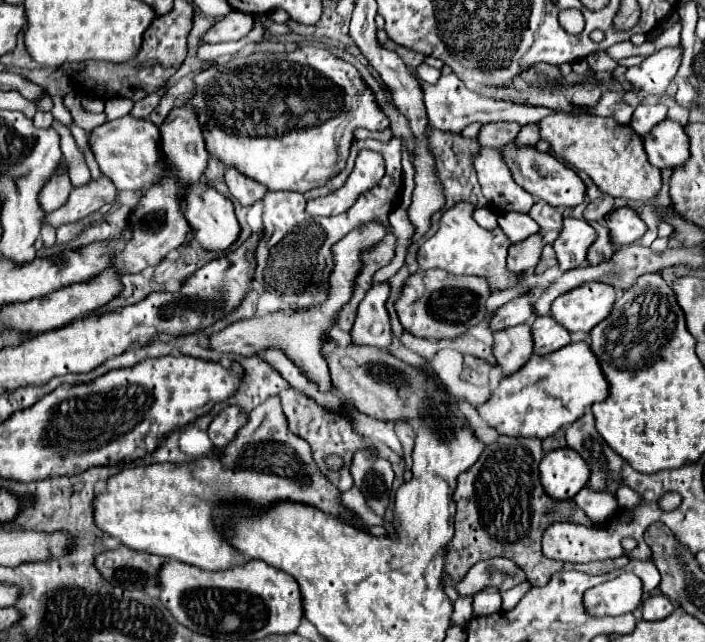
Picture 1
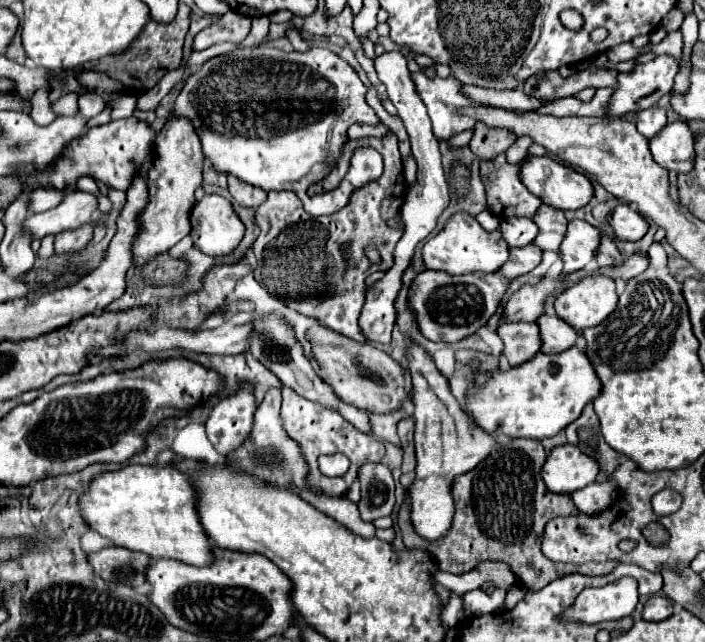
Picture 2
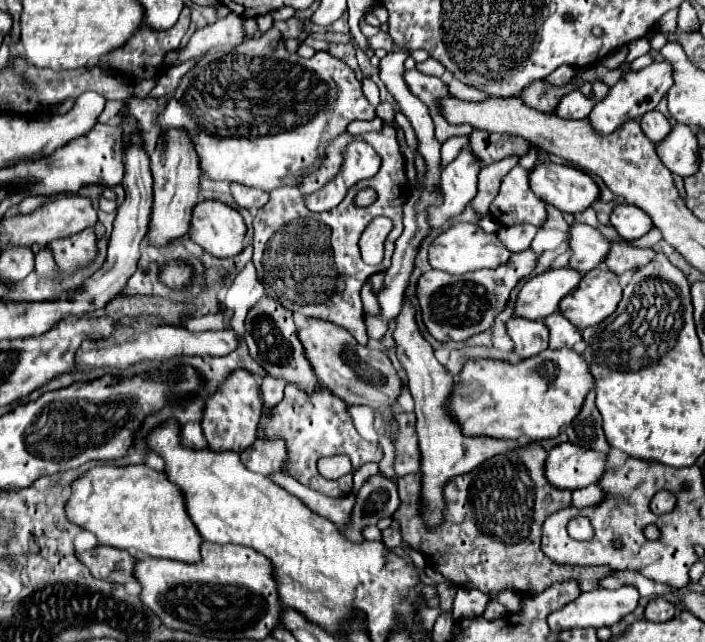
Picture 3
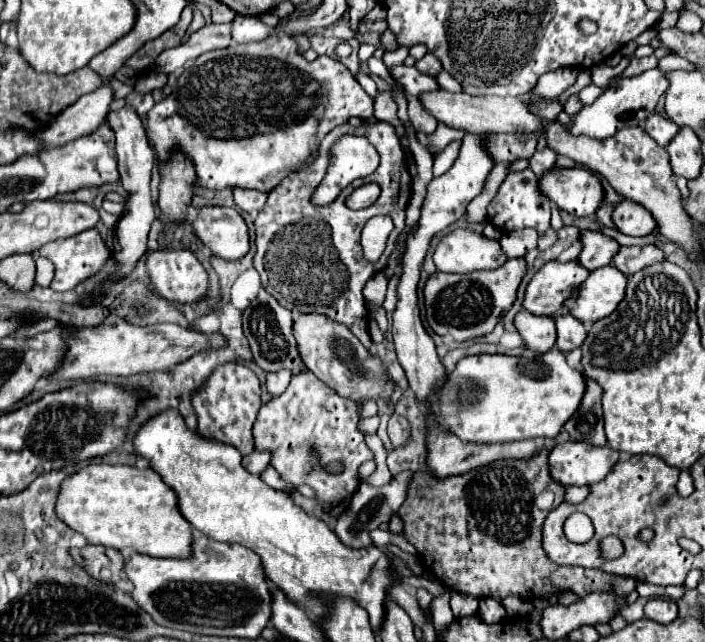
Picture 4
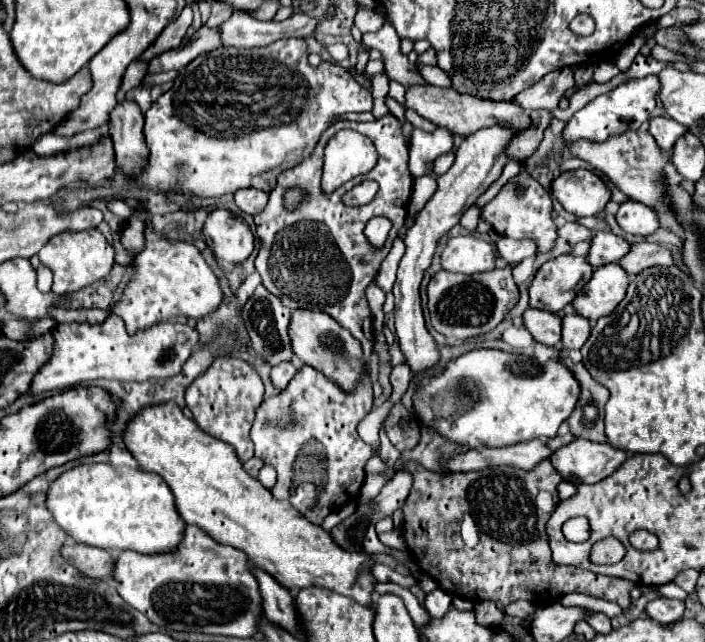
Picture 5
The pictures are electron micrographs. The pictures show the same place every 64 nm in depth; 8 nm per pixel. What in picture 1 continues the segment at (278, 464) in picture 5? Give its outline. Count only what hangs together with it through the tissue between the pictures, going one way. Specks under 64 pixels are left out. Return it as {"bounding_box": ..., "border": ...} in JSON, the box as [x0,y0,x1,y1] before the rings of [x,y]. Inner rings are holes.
{"bounding_box":[278,388,372,492],"border":[[[292,388],[280,392],[278,396],[280,396],[280,400],[282,400],[282,410],[284,410],[286,418],[288,418],[290,430],[292,430],[294,434],[298,434],[300,438],[308,440],[308,444],[310,444],[310,448],[312,448],[312,456],[314,456],[316,464],[324,470],[324,474],[328,476],[328,480],[332,480],[332,484],[336,484],[336,486],[340,488],[340,492],[350,490],[350,488],[352,488],[352,476],[350,476],[350,472],[348,472],[348,464],[350,464],[350,460],[352,460],[352,454],[354,454],[356,450],[360,450],[360,448],[366,448],[366,446],[372,448],[372,446],[370,446],[362,436],[358,436],[358,434],[352,430],[350,422],[348,422],[344,416],[330,414],[328,410],[324,410],[322,406],[318,406],[314,400],[310,400],[308,396],[304,396],[304,394],[300,394],[300,392],[292,390]],[[334,454],[340,456],[342,462],[344,462],[344,466],[342,466],[340,470],[330,470],[330,468],[326,466],[326,458],[328,458],[328,456],[334,456]]]}

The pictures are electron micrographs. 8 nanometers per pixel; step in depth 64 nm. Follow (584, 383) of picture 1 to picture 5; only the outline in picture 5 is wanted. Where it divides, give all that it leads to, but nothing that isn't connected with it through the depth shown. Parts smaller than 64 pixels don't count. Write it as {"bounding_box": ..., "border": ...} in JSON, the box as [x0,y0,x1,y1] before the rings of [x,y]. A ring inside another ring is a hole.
{"bounding_box":[414,350,580,446],"border":[[[472,350],[462,354],[458,360],[452,360],[442,374],[432,376],[424,386],[418,386],[414,410],[422,424],[438,430],[444,438],[458,446],[508,446],[532,438],[554,438],[560,424],[572,414],[578,396],[580,384],[576,384],[576,376],[562,364],[562,360],[558,360],[558,356],[538,362],[530,356],[500,350]]]}

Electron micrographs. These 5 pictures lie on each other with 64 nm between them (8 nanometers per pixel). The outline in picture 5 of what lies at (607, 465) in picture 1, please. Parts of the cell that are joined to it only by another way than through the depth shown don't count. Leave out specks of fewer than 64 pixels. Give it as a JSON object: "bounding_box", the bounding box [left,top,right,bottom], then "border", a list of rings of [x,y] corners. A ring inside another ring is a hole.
{"bounding_box":[564,360,608,442],"border":[[[564,360],[564,364],[574,372],[582,388],[578,404],[574,412],[570,414],[570,418],[566,420],[570,426],[570,432],[576,438],[586,438],[592,442],[606,442],[604,404],[608,400],[608,390],[596,380],[592,380],[592,376],[588,376],[588,370],[582,364],[572,366],[568,360]]]}

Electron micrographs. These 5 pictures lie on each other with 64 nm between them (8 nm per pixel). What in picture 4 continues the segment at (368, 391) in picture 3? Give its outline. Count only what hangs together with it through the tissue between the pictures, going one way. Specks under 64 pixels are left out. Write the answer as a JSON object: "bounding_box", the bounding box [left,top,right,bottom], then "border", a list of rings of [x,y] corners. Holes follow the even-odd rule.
{"bounding_box":[294,314,396,402],"border":[[[302,314],[294,320],[294,338],[298,342],[298,352],[306,368],[348,400],[384,400],[388,402],[396,390],[396,384],[386,372],[386,364],[370,354],[356,336],[340,322],[334,322],[320,314]]]}

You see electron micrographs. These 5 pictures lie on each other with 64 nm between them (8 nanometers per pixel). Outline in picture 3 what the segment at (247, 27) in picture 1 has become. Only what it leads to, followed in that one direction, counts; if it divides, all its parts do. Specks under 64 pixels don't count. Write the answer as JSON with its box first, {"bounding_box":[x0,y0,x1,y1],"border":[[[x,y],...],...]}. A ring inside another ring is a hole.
{"bounding_box":[168,12,246,64],"border":[[[230,12],[228,16],[216,20],[214,24],[208,24],[200,30],[194,32],[194,36],[190,38],[188,46],[182,48],[180,52],[172,52],[172,56],[168,56],[168,60],[172,60],[172,64],[180,64],[188,58],[198,58],[202,54],[206,54],[212,46],[238,46],[246,40],[246,30],[244,30],[244,18],[236,16],[234,12]]]}

